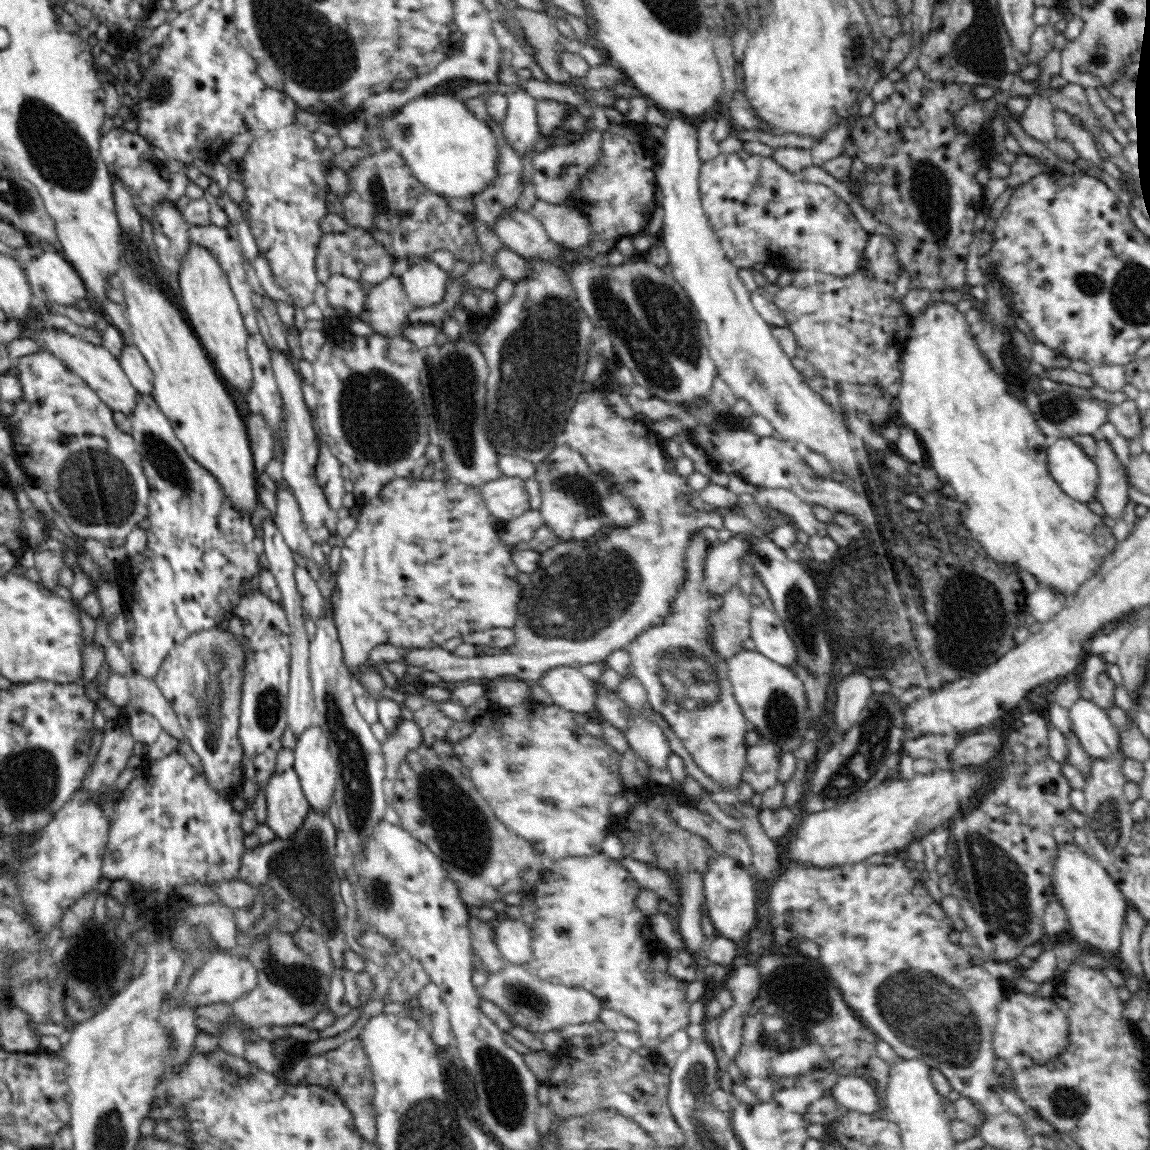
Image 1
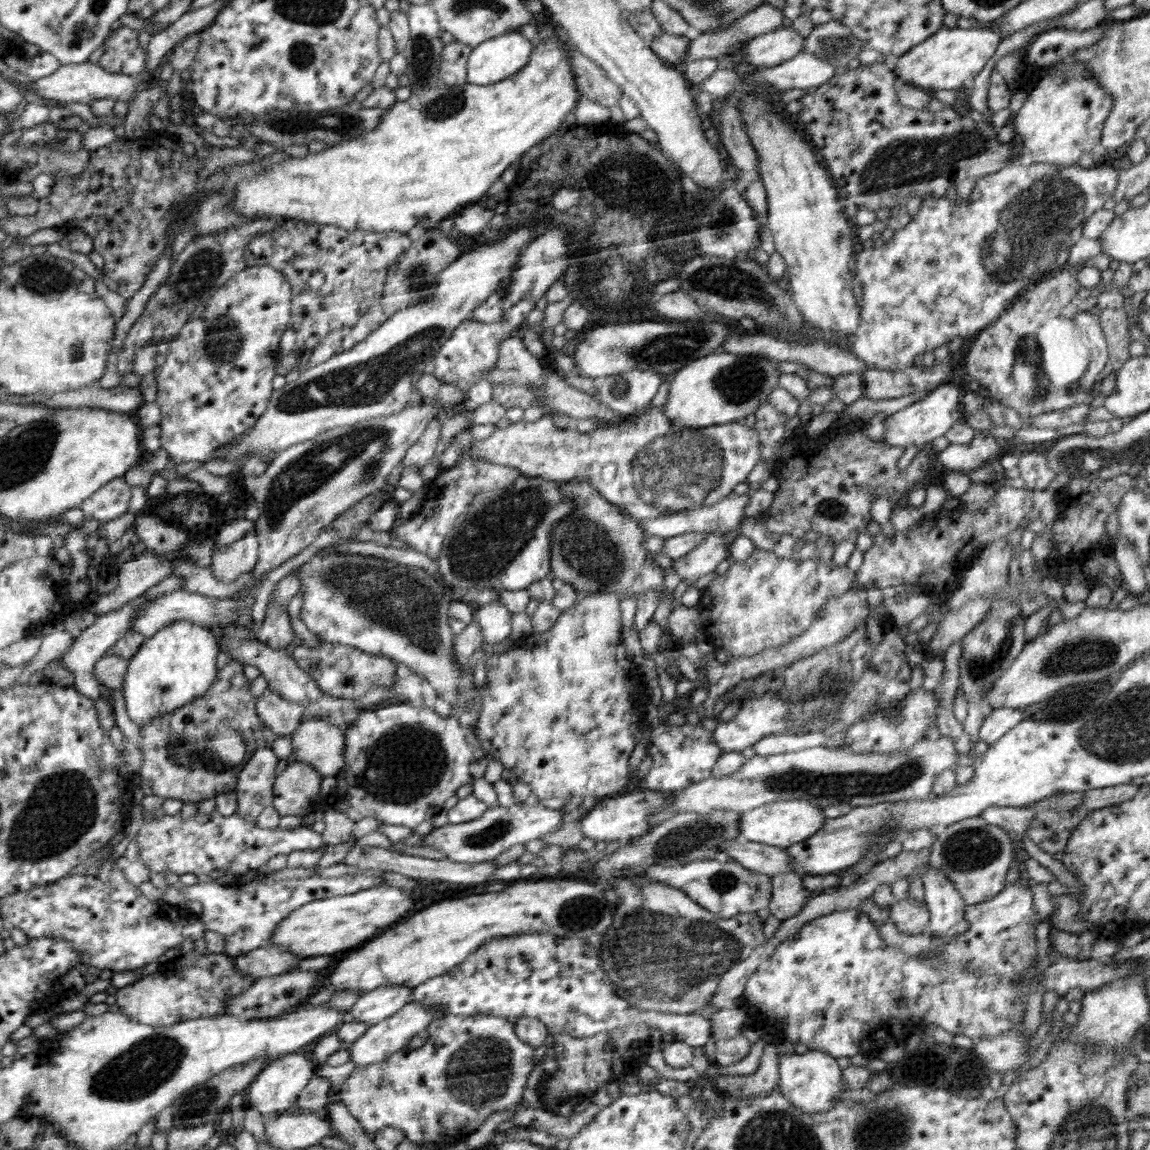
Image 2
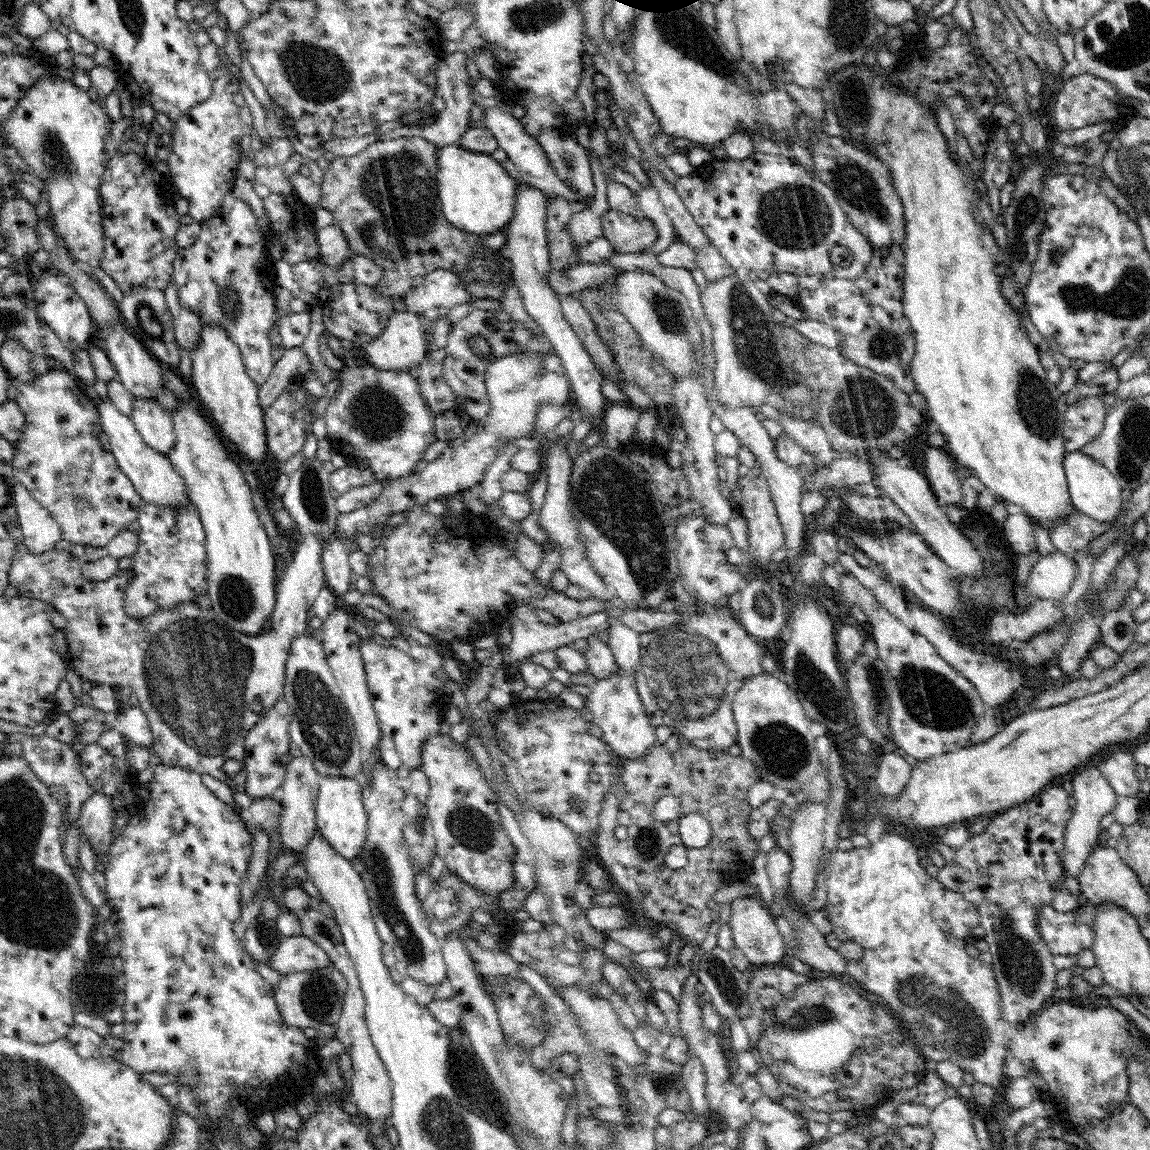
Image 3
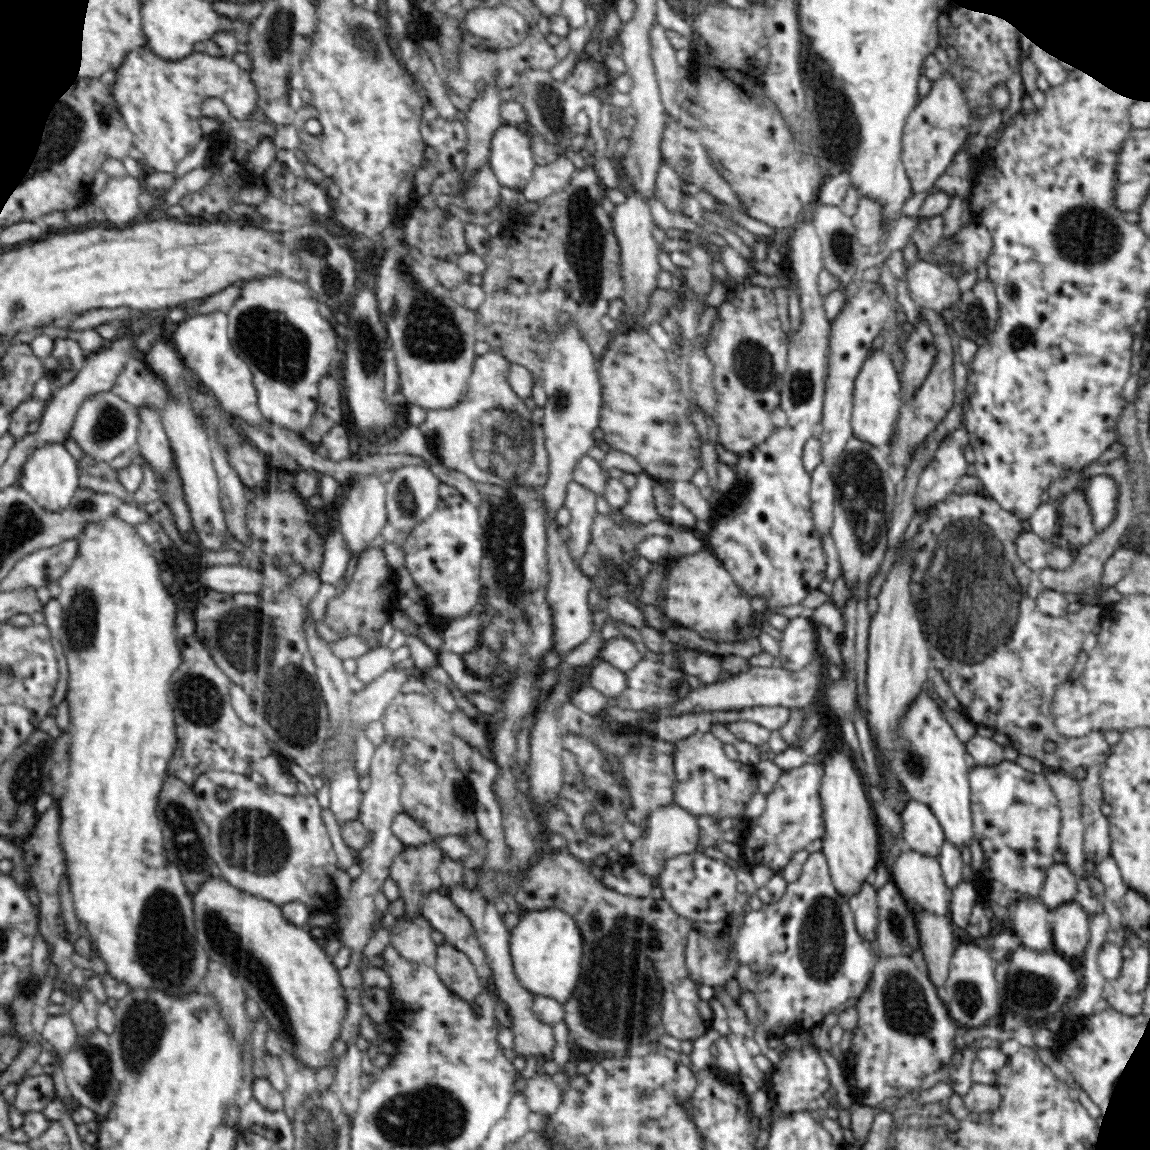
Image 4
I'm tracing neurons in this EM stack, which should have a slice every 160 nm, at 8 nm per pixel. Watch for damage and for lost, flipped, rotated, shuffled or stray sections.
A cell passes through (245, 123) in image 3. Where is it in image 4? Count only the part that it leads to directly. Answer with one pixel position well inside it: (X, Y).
(801, 1076)

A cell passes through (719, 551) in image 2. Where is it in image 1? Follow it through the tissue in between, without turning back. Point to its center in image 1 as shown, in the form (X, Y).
(571, 690)

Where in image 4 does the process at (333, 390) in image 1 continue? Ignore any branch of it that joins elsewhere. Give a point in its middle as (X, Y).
(709, 783)

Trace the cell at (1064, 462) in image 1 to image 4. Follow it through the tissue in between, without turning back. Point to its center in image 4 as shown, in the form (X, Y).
(49, 473)

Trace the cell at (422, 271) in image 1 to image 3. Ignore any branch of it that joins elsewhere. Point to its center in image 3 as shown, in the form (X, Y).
(439, 291)

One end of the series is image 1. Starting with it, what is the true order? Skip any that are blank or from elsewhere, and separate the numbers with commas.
1, 2, 3, 4

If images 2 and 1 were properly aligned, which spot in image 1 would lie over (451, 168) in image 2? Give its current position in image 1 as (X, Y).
(968, 439)

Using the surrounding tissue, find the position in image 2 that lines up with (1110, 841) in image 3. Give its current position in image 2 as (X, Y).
(865, 53)

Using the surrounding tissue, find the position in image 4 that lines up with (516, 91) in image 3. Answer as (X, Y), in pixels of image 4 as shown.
(480, 1053)

